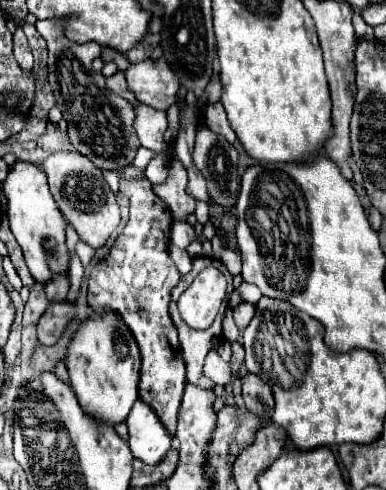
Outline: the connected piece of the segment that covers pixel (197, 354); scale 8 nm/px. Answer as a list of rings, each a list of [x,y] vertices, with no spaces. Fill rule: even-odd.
[[[226,271],[225,277],[227,279],[225,299],[223,299],[220,311],[214,322],[205,331],[195,331],[189,325],[185,325],[185,321],[181,319],[181,315],[177,311],[177,305],[173,301],[169,303],[169,313],[171,313],[171,319],[173,319],[175,327],[177,327],[177,331],[179,331],[181,353],[183,353],[183,359],[185,359],[185,365],[187,365],[187,381],[193,383],[193,385],[197,385],[199,379],[203,377],[203,363],[205,363],[207,353],[213,347],[219,347],[219,343],[223,341],[222,320],[229,296],[234,290],[233,276]]]

